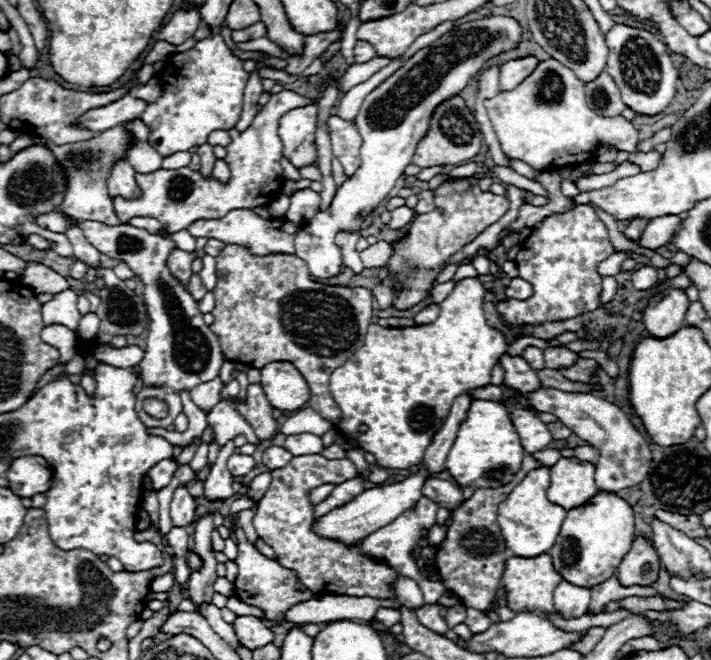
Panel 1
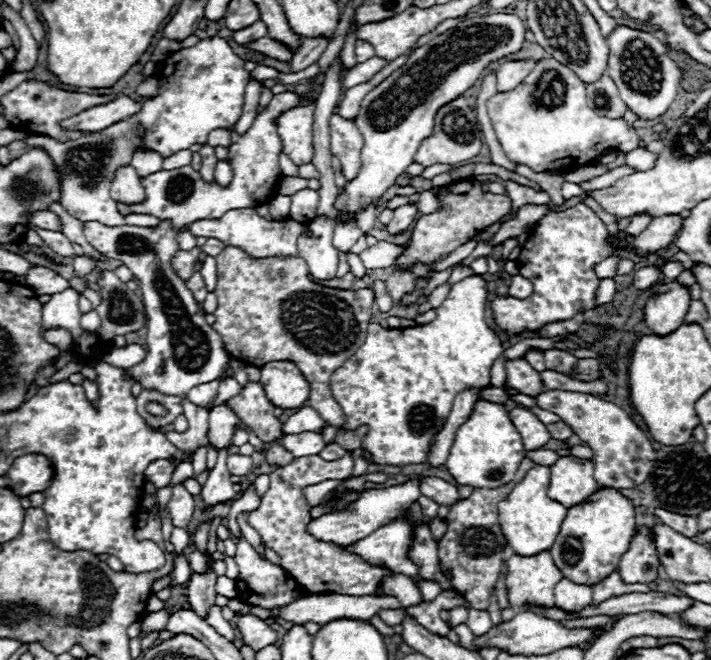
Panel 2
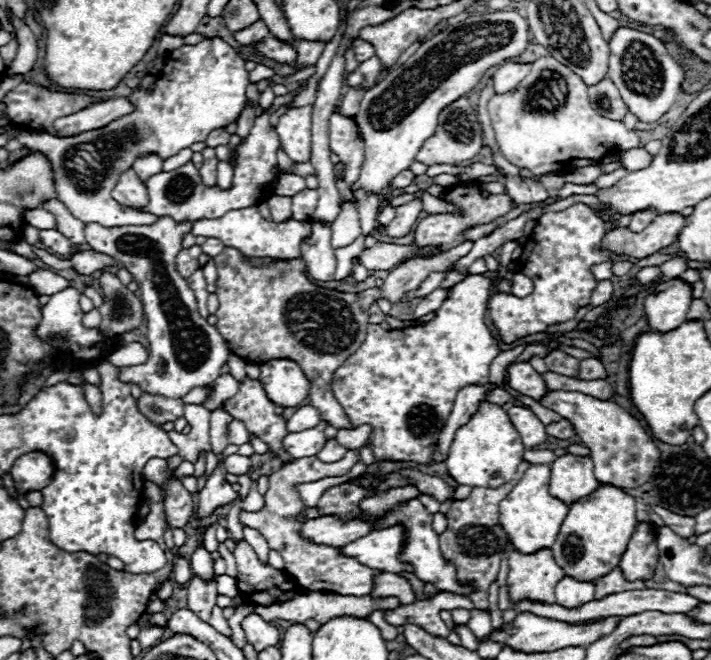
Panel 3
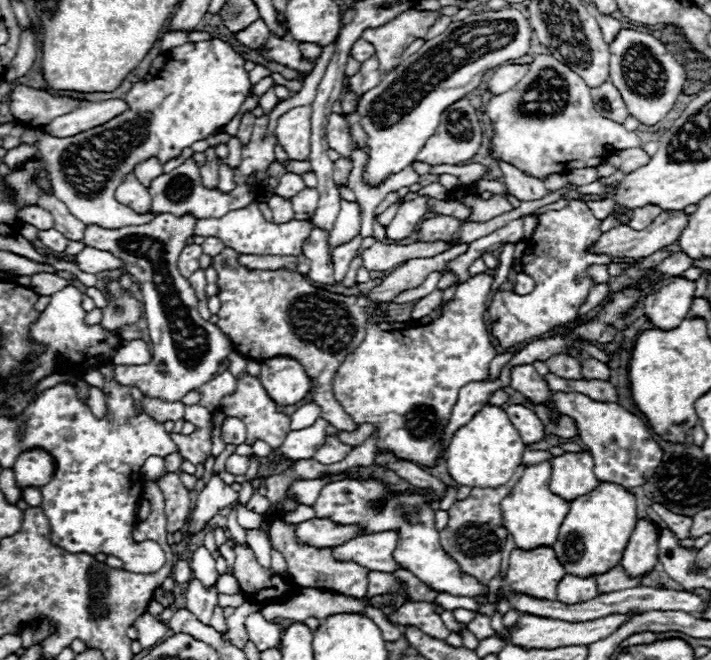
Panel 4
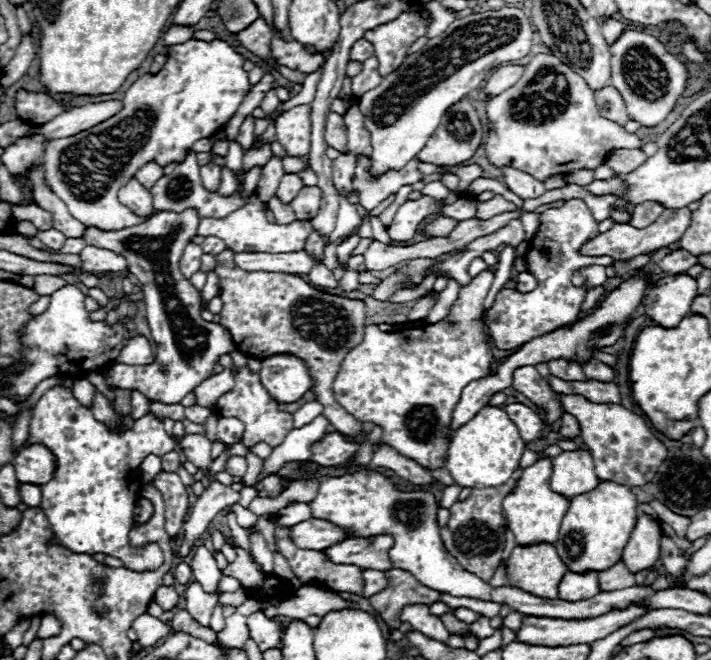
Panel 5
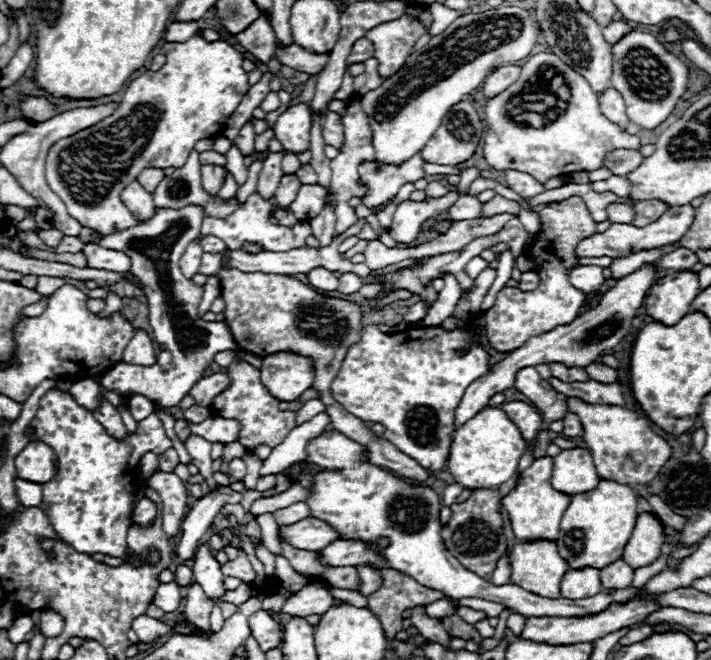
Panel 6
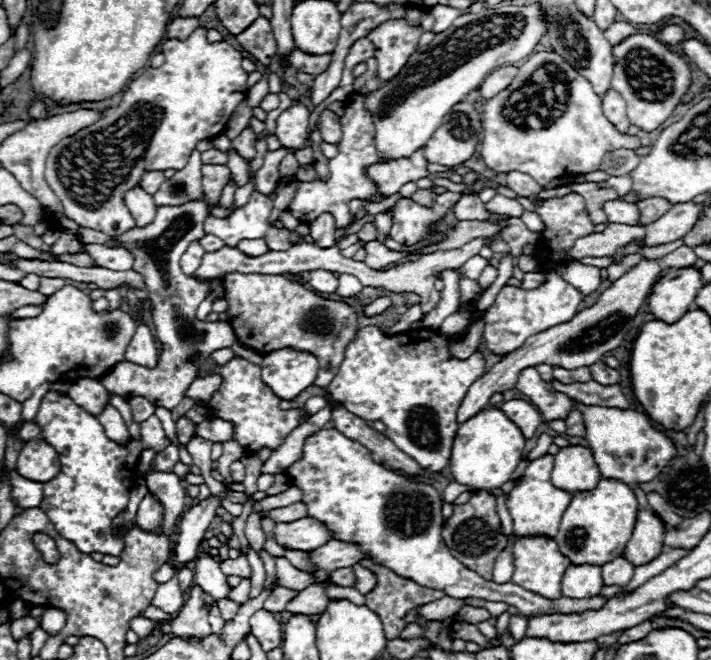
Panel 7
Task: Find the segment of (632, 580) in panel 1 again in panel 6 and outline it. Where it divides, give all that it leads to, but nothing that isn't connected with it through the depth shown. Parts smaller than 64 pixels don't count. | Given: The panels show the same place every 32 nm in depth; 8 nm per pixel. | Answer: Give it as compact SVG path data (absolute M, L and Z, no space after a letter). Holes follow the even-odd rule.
M642 512L636 520L634 534L624 548L622 558L632 566L648 566L660 556L660 548L664 544L664 524L650 512Z

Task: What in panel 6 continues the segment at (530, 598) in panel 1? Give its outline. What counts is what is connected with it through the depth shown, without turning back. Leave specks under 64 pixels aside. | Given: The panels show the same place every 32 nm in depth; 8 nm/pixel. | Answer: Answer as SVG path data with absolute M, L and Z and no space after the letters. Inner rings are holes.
M530 540L518 542L510 554L510 582L544 598L560 598L560 580L568 562L558 554L556 542Z

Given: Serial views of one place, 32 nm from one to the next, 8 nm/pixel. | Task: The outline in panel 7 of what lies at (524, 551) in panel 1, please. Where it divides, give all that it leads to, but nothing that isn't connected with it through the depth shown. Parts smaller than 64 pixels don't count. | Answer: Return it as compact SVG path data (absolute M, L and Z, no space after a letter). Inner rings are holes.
M546 454L538 460L532 460L524 472L524 476L516 482L516 486L510 490L506 506L510 510L510 516L514 520L514 532L518 536L524 534L546 534L546 536L556 536L560 528L560 520L564 510L568 508L568 502L572 500L572 494L566 490L556 488L550 482L550 472L552 472L554 456Z

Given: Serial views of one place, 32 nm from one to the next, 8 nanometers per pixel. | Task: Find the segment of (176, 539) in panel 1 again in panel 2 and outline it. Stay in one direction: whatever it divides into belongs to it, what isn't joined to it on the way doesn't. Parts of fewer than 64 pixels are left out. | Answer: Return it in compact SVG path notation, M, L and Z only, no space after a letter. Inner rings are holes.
M174 528L170 540L172 540L172 544L174 544L176 554L182 554L182 550L184 550L186 544L188 544L188 532L186 532L184 528Z

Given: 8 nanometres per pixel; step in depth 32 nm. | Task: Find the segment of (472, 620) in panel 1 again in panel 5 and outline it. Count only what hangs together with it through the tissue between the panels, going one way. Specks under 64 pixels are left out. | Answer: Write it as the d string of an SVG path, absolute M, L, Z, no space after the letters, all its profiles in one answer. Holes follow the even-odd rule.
M488 618L476 620L470 628L472 628L472 632L474 632L478 638L488 638L488 636L494 634L494 628L490 626L490 620L488 620Z

